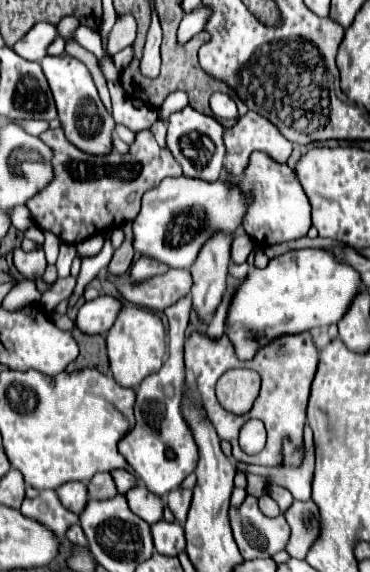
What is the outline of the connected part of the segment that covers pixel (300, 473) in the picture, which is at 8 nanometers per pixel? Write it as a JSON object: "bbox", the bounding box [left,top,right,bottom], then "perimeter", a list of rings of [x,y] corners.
{"bbox":[237,421,315,500],"perimeter":[[[306,421],[304,426],[304,446],[306,449],[305,462],[299,468],[265,468],[265,466],[251,466],[251,464],[239,464],[237,470],[243,474],[259,474],[263,476],[271,486],[283,486],[287,488],[295,500],[309,500],[312,493],[312,480],[315,468],[315,445],[313,432]]]}

